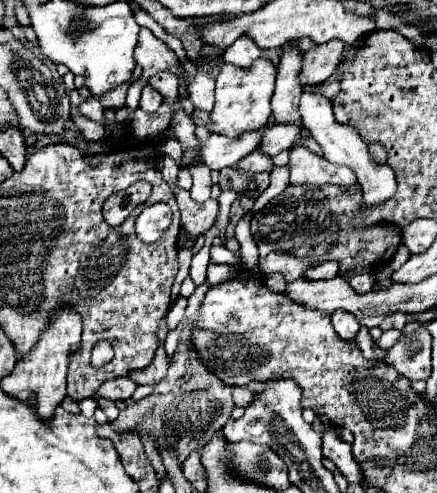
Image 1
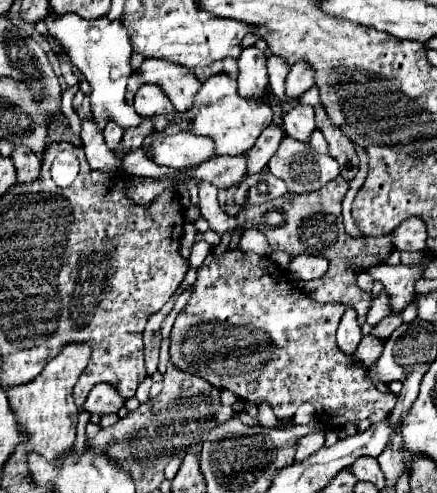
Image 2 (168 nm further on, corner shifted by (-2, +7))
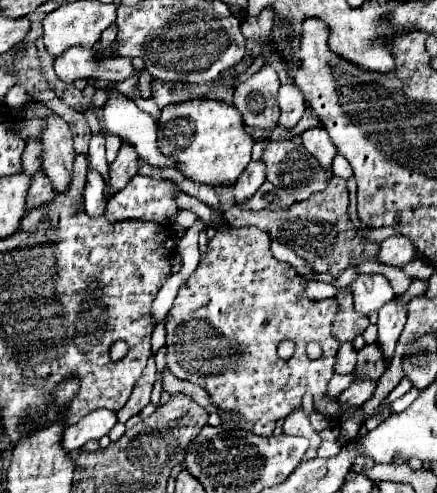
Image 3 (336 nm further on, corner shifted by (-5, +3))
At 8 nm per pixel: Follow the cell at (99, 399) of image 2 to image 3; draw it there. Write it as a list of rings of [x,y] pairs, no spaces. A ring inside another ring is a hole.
[[[96,408],[88,416],[84,416],[84,420],[66,428],[62,438],[64,448],[72,452],[76,448],[82,448],[88,440],[100,440],[104,434],[112,430],[116,422],[118,422],[116,412],[108,408]]]

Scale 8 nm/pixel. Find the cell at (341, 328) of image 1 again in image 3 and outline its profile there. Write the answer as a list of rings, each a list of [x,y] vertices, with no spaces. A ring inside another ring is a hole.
[[[344,342],[338,350],[338,358],[336,358],[336,372],[338,374],[348,374],[354,370],[356,366],[356,348],[352,346],[352,342]]]

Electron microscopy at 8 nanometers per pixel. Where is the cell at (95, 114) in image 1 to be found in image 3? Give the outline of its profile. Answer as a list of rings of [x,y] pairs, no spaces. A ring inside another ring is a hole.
[[[108,136],[108,140],[106,140],[106,160],[108,160],[110,164],[112,164],[114,158],[118,156],[120,146],[122,146],[122,140],[120,140],[118,136]]]

